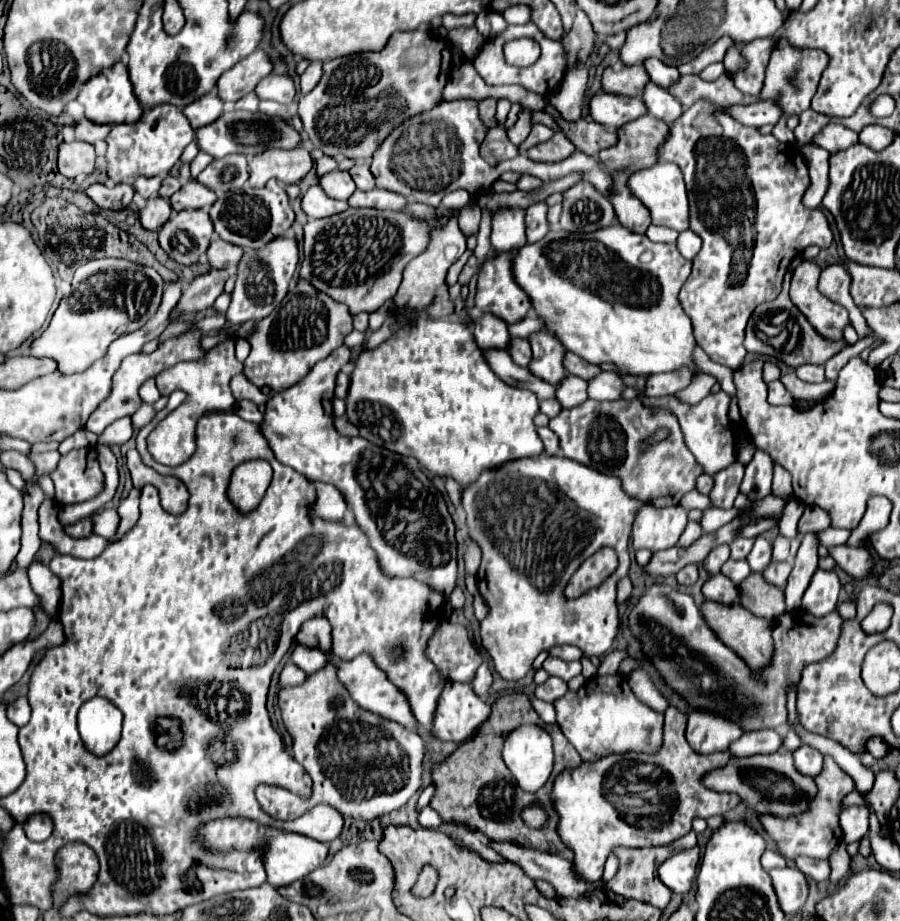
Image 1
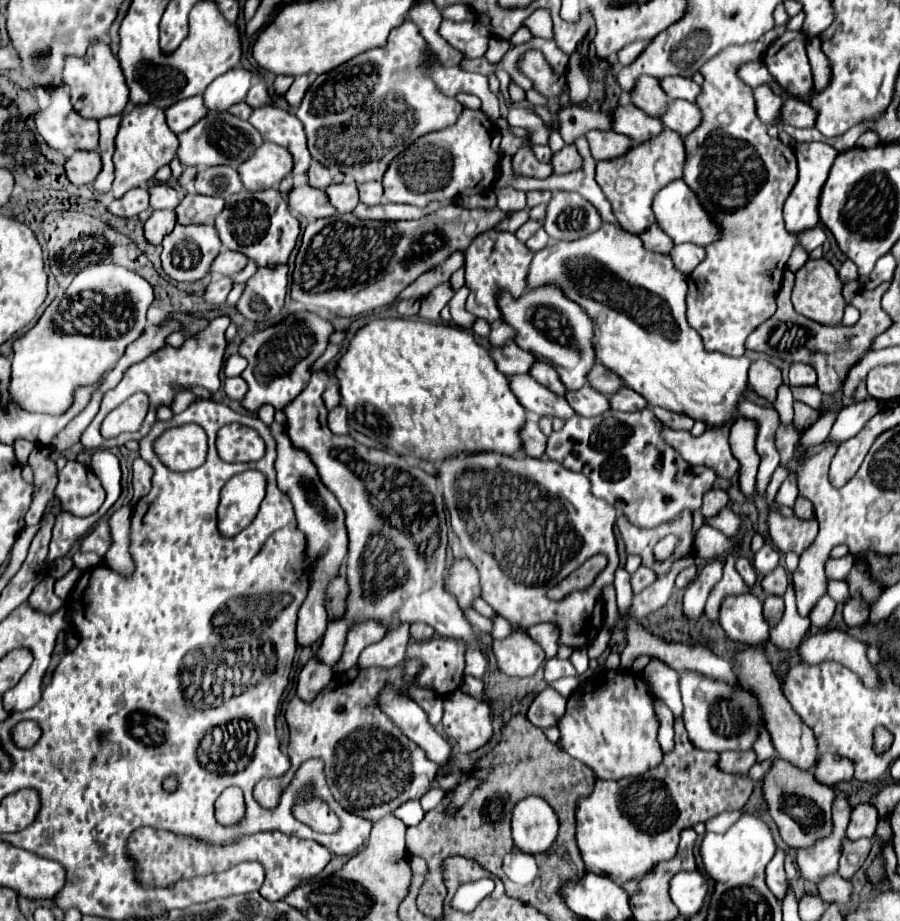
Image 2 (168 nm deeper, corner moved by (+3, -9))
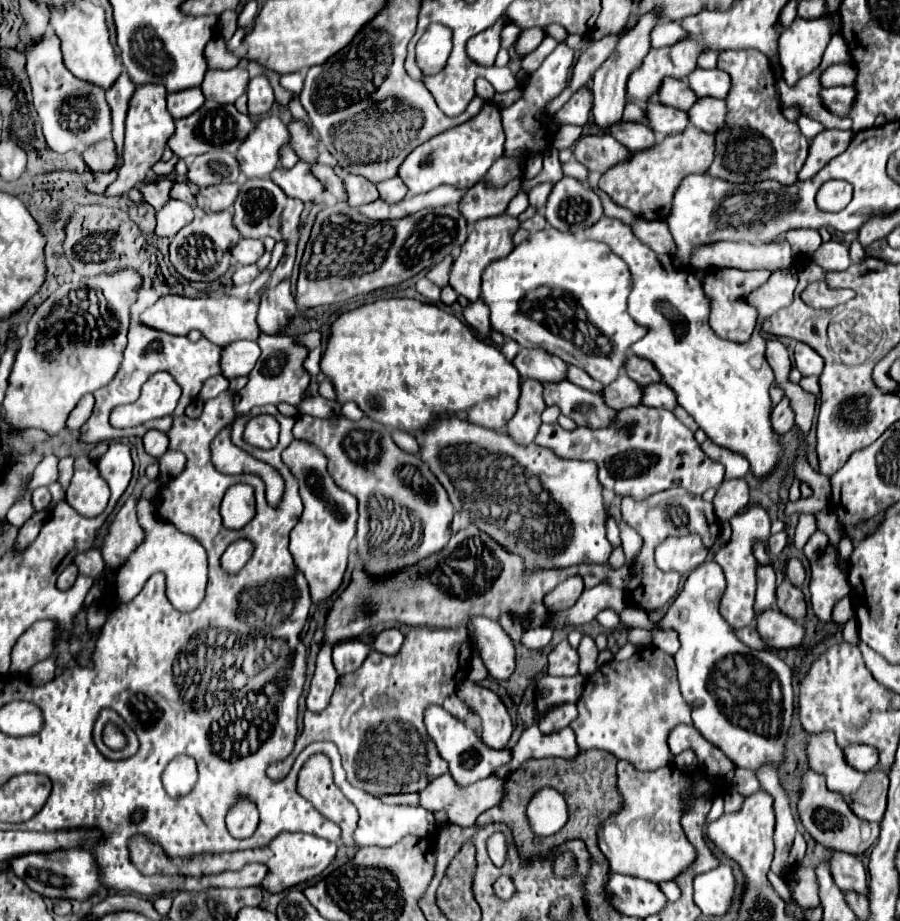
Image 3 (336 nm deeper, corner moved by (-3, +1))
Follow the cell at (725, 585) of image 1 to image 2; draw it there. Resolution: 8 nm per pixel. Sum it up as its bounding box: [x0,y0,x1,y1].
[718,593,770,645]

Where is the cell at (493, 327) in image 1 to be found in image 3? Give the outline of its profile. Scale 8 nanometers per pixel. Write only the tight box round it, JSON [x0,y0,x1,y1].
[512,349,568,383]

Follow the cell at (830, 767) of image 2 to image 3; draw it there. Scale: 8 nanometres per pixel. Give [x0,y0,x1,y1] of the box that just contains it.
[844,745,878,771]

